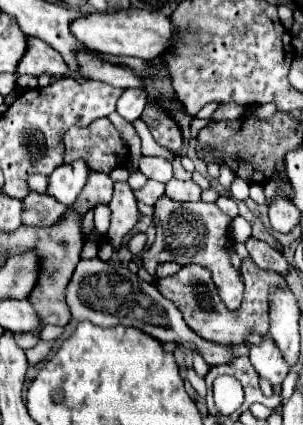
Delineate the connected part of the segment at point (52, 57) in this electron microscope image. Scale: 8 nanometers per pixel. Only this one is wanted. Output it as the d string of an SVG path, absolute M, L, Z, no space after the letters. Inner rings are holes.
M27 36L27 52L23 54L23 60L19 62L17 74L33 74L41 76L43 72L49 72L55 78L61 78L69 72L65 60L59 52L55 52L47 42L39 38Z

